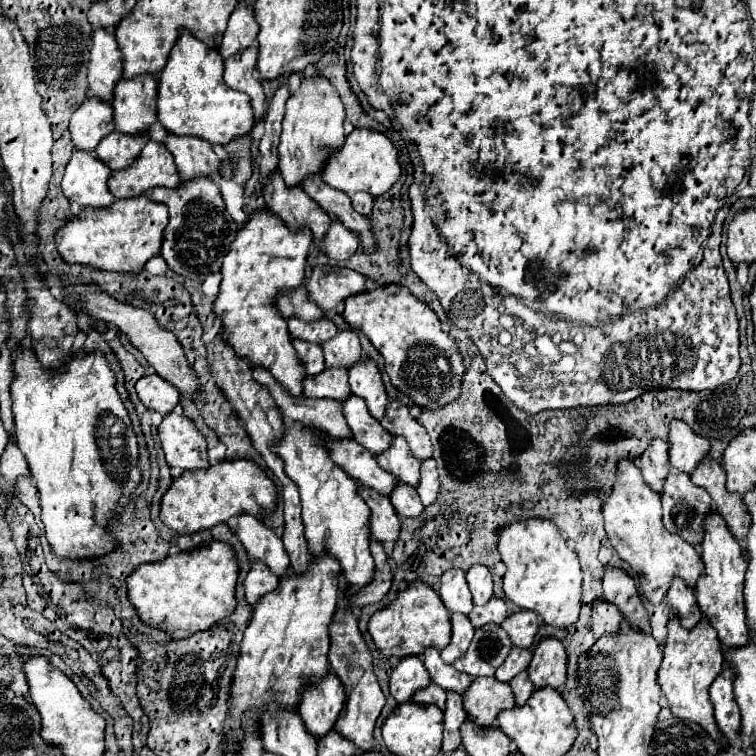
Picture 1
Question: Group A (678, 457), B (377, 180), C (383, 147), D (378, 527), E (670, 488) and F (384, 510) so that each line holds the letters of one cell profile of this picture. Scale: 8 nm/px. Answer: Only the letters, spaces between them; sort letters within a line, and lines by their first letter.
A
B C
D F
E

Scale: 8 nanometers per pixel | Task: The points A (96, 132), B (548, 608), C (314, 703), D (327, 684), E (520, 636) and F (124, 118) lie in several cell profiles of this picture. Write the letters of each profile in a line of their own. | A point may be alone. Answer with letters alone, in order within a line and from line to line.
A
B
C D
E
F

